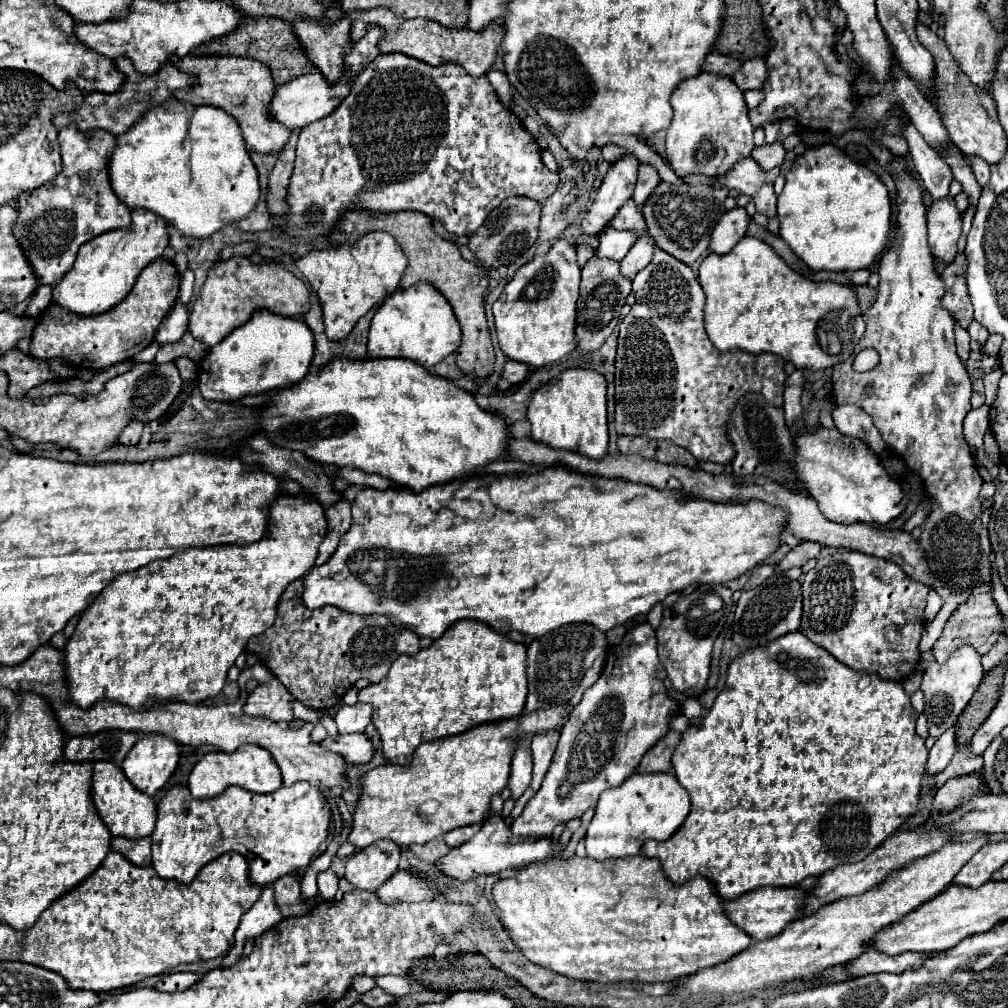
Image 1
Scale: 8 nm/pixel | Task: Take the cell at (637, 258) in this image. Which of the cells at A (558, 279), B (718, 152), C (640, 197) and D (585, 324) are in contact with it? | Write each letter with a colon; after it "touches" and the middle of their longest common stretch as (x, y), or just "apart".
A: apart
B: apart
C: apart
D: touches (622, 273)

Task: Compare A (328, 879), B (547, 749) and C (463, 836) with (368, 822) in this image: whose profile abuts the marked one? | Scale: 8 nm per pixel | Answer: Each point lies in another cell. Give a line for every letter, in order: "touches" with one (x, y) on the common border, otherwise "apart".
A: apart
B: touches (545, 732)
C: touches (460, 827)

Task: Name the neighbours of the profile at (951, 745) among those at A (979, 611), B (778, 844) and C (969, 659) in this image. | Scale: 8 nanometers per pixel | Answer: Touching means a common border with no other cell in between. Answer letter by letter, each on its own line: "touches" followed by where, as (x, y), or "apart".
A: apart
B: touches (926, 761)
C: touches (946, 730)

